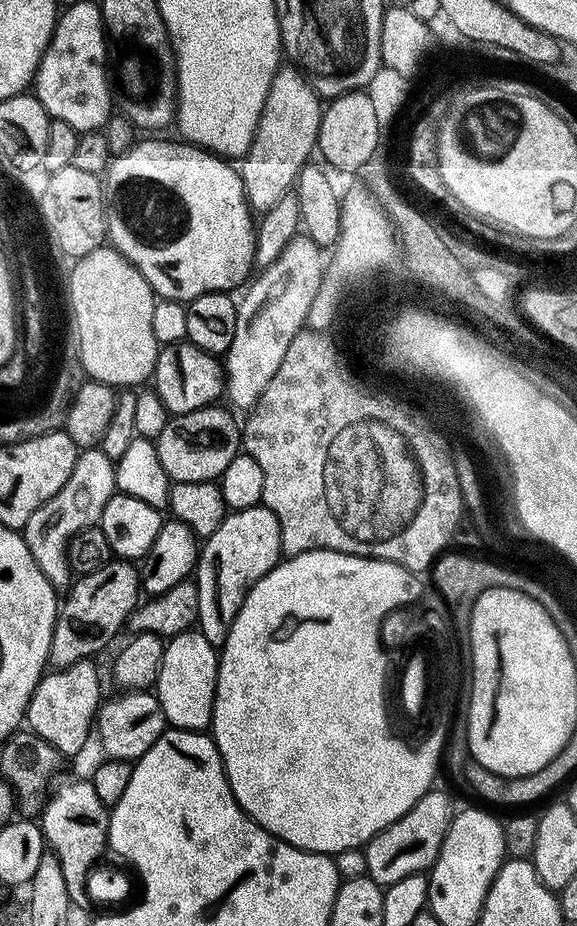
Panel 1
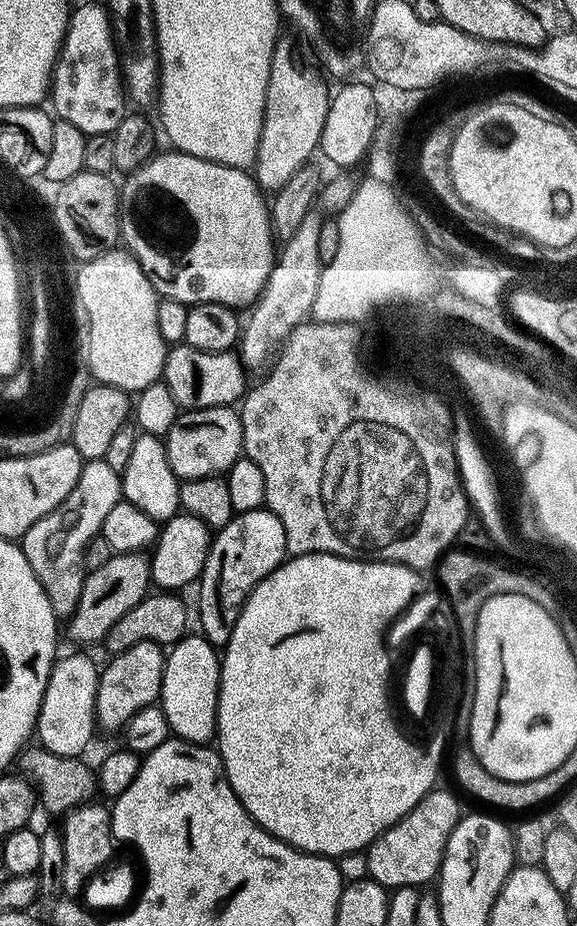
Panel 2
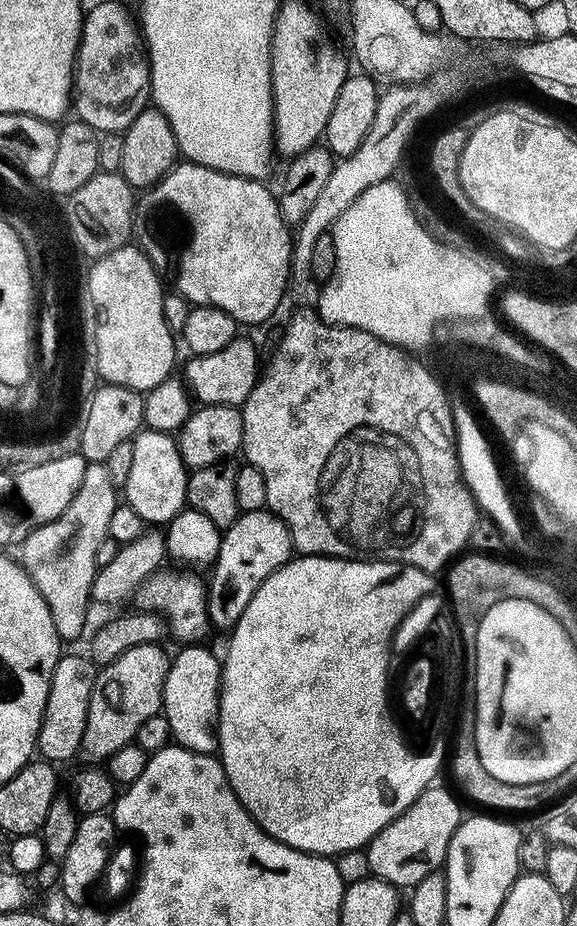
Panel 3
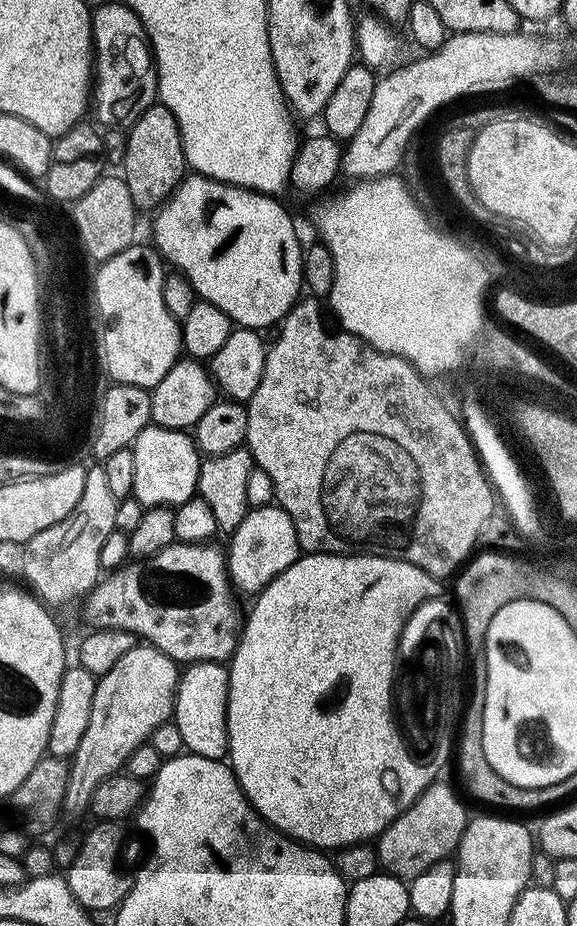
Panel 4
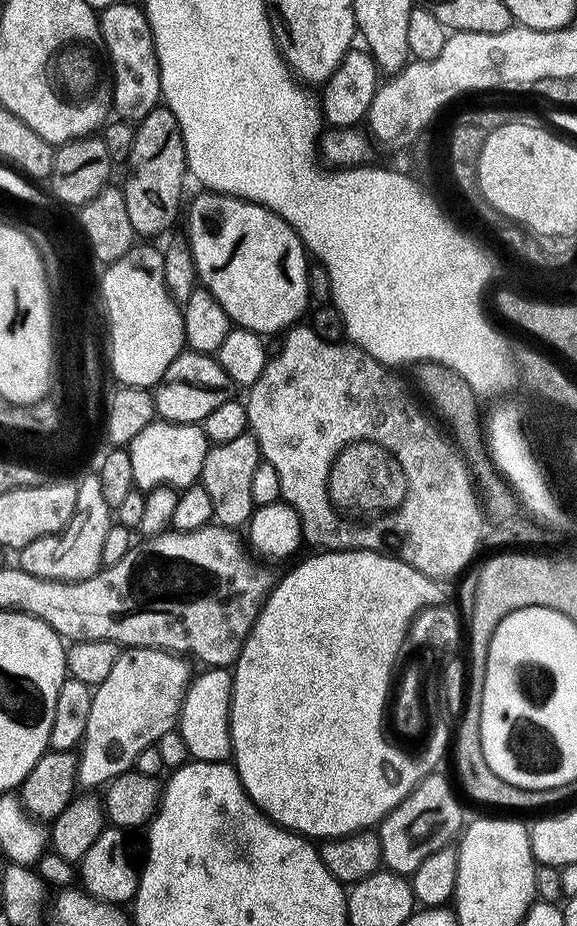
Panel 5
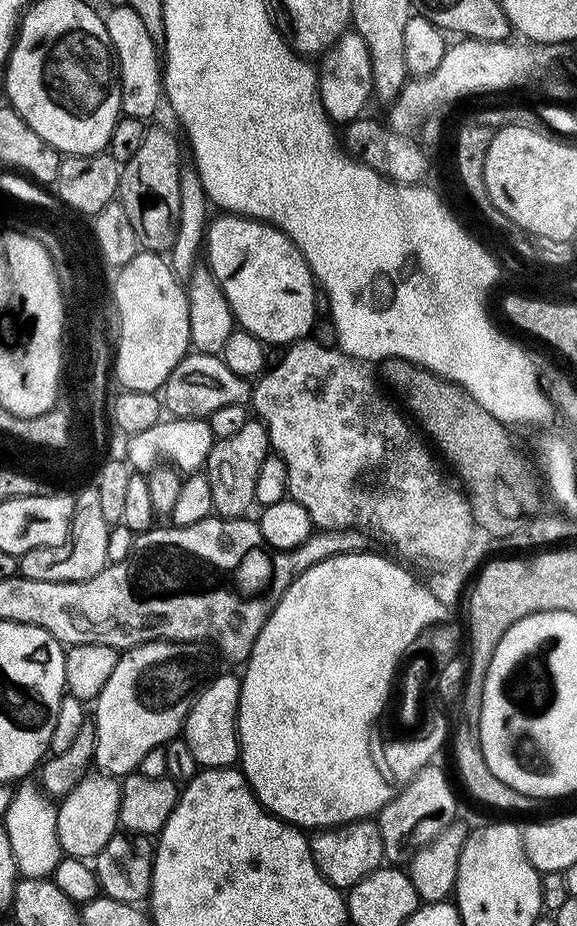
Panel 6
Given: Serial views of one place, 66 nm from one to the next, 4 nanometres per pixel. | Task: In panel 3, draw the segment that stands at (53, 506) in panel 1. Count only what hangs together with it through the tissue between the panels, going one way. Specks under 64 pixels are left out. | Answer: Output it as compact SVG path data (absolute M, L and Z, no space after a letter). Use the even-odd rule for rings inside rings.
M100 462L89 463L84 469L82 486L64 515L35 528L18 546L18 563L46 602L64 642L76 640L84 632L88 604L92 600L92 583L98 571L96 555L99 544L108 536L110 518L118 507L117 481L115 484L103 467L105 465Z

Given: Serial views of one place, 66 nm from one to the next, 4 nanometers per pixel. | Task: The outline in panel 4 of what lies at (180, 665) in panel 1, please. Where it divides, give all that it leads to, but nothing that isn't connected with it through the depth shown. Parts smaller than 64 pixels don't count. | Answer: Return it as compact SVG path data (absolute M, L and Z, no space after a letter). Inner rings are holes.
M197 662L179 673L174 725L191 755L218 760L228 755L228 668L220 662Z

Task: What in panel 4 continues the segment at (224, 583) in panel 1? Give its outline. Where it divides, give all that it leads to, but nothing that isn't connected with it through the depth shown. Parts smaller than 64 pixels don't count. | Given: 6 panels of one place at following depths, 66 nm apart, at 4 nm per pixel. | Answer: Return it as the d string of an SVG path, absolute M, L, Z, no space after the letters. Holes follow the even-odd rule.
M277 504L249 509L240 526L231 533L229 540L230 546L226 548L229 579L233 587L241 593L244 591L258 594L302 554L293 518Z

